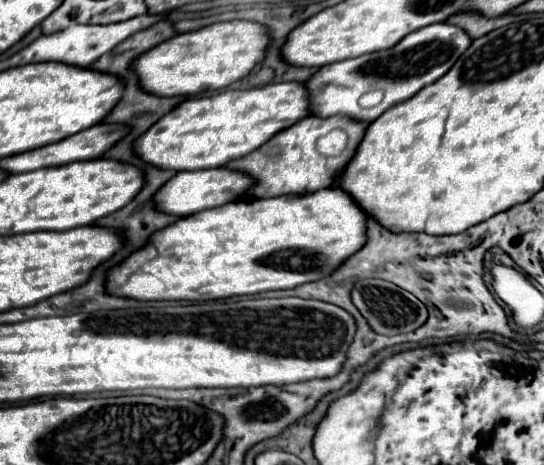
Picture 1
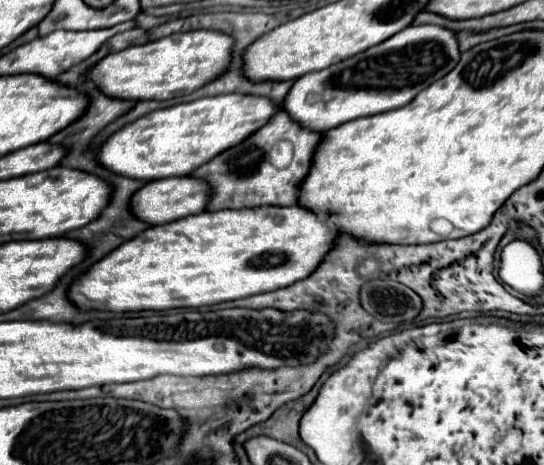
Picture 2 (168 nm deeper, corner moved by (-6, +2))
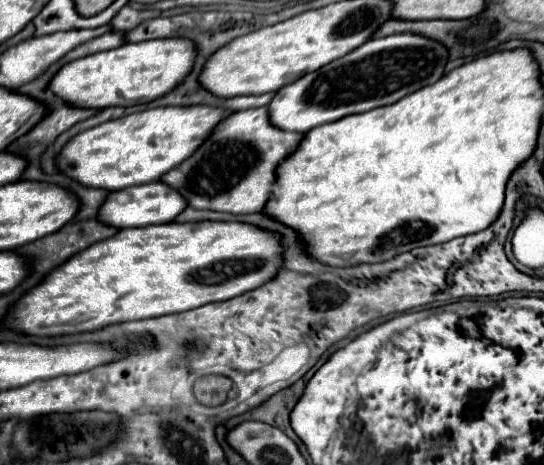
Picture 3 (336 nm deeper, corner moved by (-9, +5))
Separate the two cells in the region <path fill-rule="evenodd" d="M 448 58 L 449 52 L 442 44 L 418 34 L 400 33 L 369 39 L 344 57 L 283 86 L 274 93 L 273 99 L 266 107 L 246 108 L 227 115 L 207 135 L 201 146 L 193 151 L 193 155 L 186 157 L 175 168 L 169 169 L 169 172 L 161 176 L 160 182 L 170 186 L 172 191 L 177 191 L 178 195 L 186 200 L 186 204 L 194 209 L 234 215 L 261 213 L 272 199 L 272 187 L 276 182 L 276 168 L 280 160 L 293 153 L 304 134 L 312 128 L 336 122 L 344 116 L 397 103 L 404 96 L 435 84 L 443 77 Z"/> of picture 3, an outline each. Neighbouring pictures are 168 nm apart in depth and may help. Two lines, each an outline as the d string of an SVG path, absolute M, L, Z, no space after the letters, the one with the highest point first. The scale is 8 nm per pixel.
M412 33L369 39L344 57L305 74L274 93L266 106L272 126L306 134L312 128L344 116L397 103L404 96L435 84L448 63L449 52L430 39Z
M254 107L239 110L221 120L202 141L201 146L193 151L193 155L186 157L181 164L169 169L160 182L177 191L189 207L198 210L228 212L232 214L261 213L265 205L272 199L272 187L276 182L276 168L281 159L293 153L304 134L281 130L272 126L268 116L268 108Z

